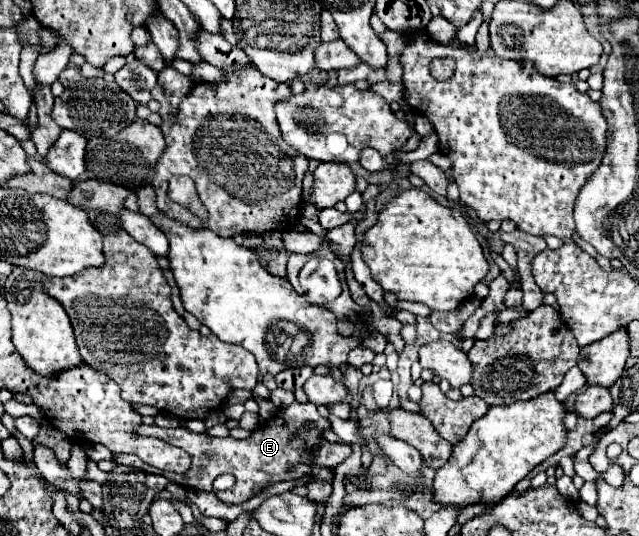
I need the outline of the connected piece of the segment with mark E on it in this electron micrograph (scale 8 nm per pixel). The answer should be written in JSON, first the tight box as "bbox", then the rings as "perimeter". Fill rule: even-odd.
{"bbox":[139,403,351,505],"perimeter":[[[293,403],[287,409],[279,411],[275,417],[271,417],[265,425],[257,427],[247,439],[231,439],[231,437],[207,437],[207,435],[197,435],[191,433],[189,429],[181,427],[181,429],[169,429],[165,431],[163,427],[149,427],[149,425],[141,425],[139,435],[151,435],[157,439],[163,439],[167,443],[173,443],[177,447],[181,447],[183,451],[187,451],[191,455],[191,469],[189,473],[163,473],[171,483],[183,485],[187,489],[201,489],[201,491],[213,491],[213,479],[223,475],[223,473],[231,473],[235,475],[237,483],[233,489],[229,491],[217,491],[215,495],[223,501],[223,503],[235,503],[235,505],[243,505],[245,501],[249,501],[253,497],[253,489],[259,485],[271,485],[277,481],[295,481],[301,479],[305,475],[311,473],[313,463],[317,463],[319,467],[327,467],[327,469],[335,469],[339,463],[343,463],[351,453],[351,445],[345,443],[331,443],[325,439],[323,431],[329,429],[331,423],[327,419],[323,419],[313,403]],[[307,421],[315,421],[315,429],[307,431],[305,423]],[[303,455],[309,455],[309,463],[301,463],[299,459]],[[289,467],[295,467],[293,471],[289,471]]]}

